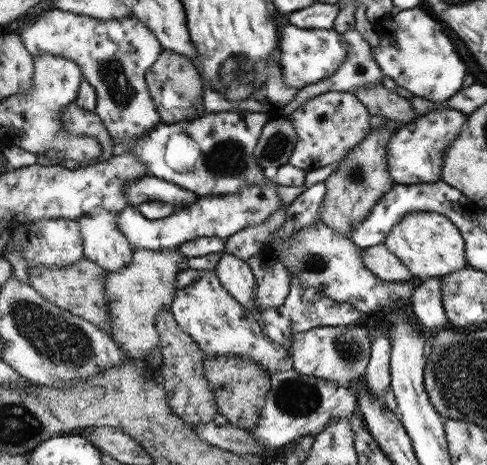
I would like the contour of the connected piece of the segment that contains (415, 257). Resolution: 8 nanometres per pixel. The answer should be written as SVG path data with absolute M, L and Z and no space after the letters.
M410 211L390 229L383 245L402 260L412 277L424 280L443 277L468 266L461 230L446 215L440 213Z

